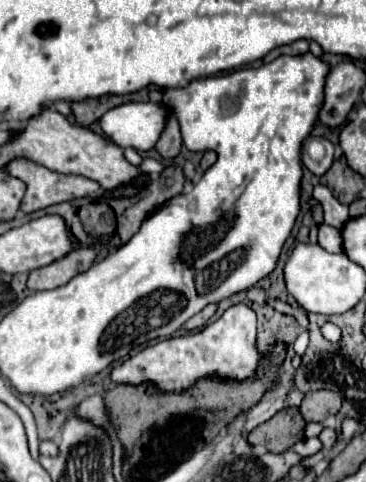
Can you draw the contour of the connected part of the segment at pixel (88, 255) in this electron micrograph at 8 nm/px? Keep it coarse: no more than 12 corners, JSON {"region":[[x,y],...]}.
{"region":[[75,248],[65,258],[29,274],[27,288],[51,290],[87,272],[95,248]]}

